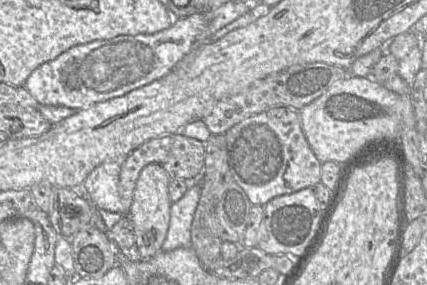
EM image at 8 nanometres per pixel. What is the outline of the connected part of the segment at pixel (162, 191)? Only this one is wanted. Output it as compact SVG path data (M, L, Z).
M159 163L146 165L137 180L128 216L134 225L136 246L138 247L140 260L149 259L162 250L169 229L171 215L172 202L168 192L170 180L171 178L167 171Z

